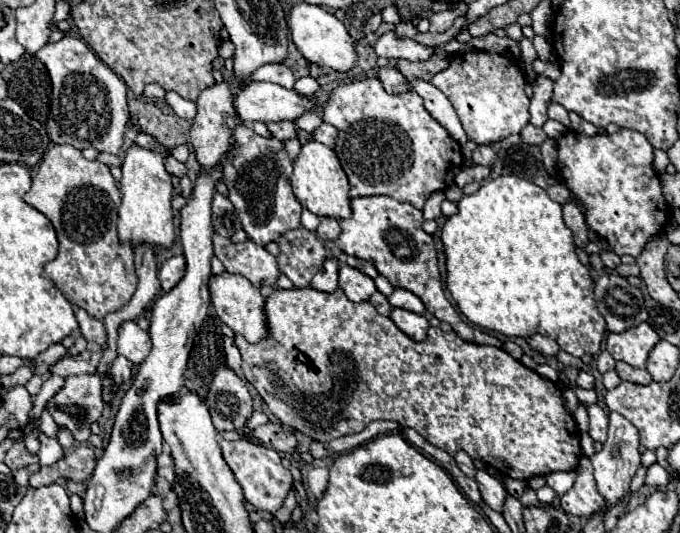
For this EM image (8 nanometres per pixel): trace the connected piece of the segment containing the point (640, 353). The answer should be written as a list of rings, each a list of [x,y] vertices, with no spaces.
[[[639,323],[623,333],[609,333],[605,339],[605,349],[613,359],[621,359],[633,367],[645,367],[647,355],[657,341],[659,335],[651,329],[651,325]]]

